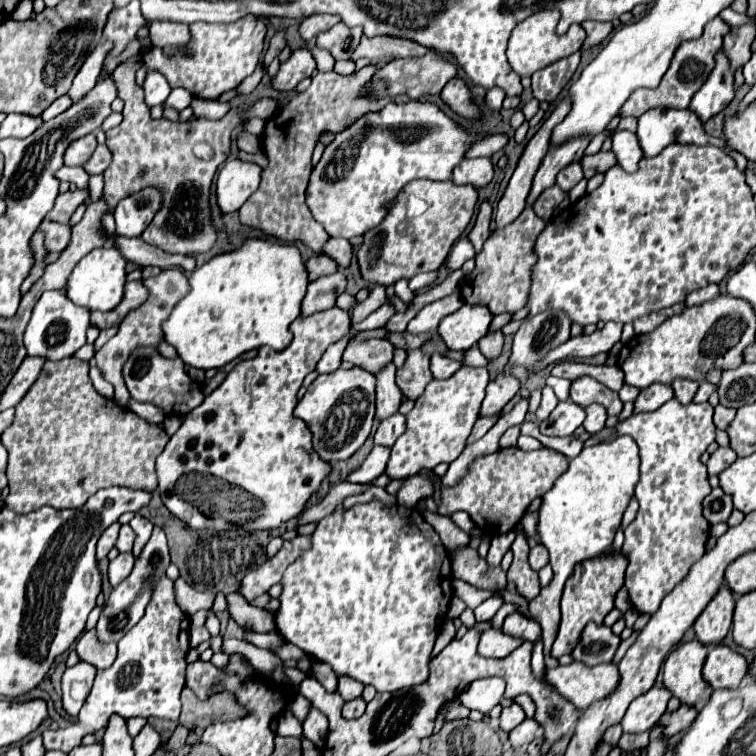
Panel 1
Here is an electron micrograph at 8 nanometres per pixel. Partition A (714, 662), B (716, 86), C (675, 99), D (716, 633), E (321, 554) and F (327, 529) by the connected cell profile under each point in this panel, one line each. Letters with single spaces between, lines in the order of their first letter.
A
B
C
D
E F

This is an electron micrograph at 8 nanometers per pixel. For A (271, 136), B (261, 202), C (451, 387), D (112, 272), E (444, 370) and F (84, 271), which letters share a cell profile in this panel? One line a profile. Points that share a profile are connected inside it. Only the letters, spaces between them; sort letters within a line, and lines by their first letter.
A B
C
D F
E

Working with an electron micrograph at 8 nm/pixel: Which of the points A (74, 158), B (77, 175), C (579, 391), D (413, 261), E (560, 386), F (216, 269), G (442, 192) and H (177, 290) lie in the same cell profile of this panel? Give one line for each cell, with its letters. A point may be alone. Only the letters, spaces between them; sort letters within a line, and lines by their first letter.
A
B
C
D G
E
F
H

